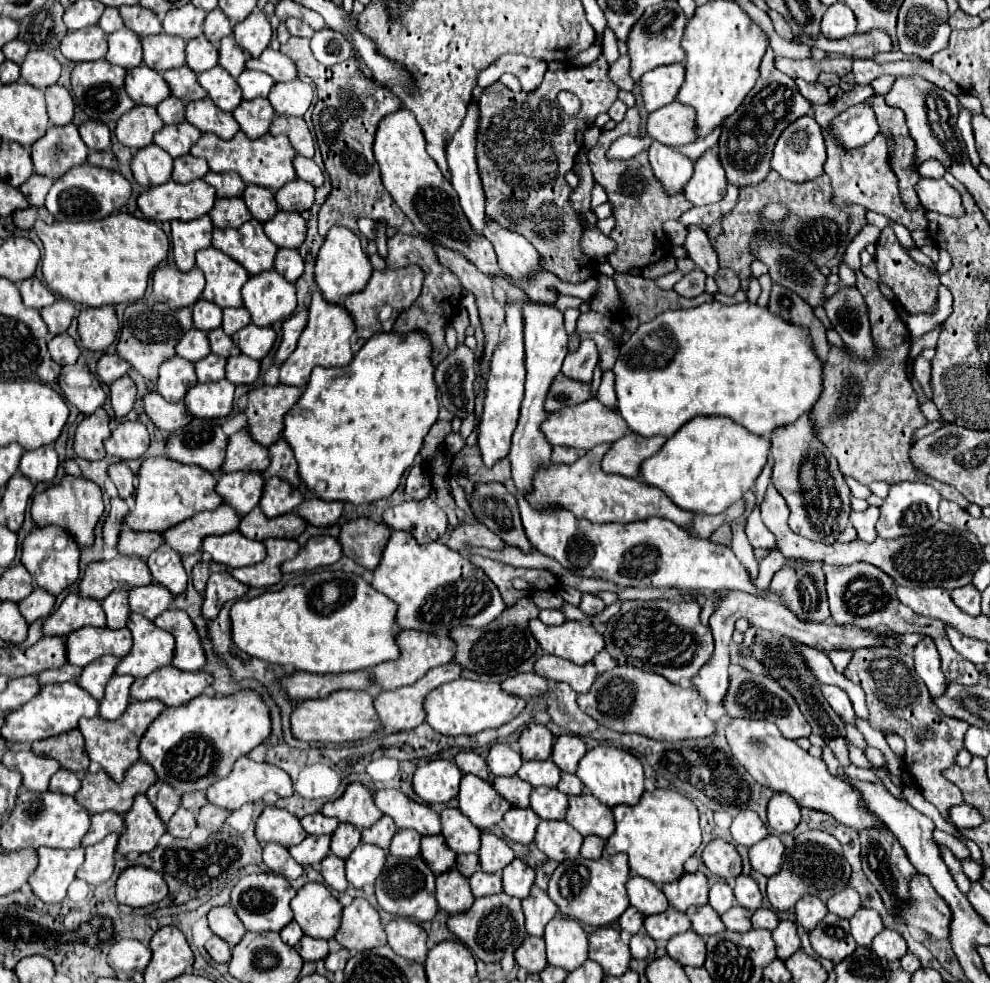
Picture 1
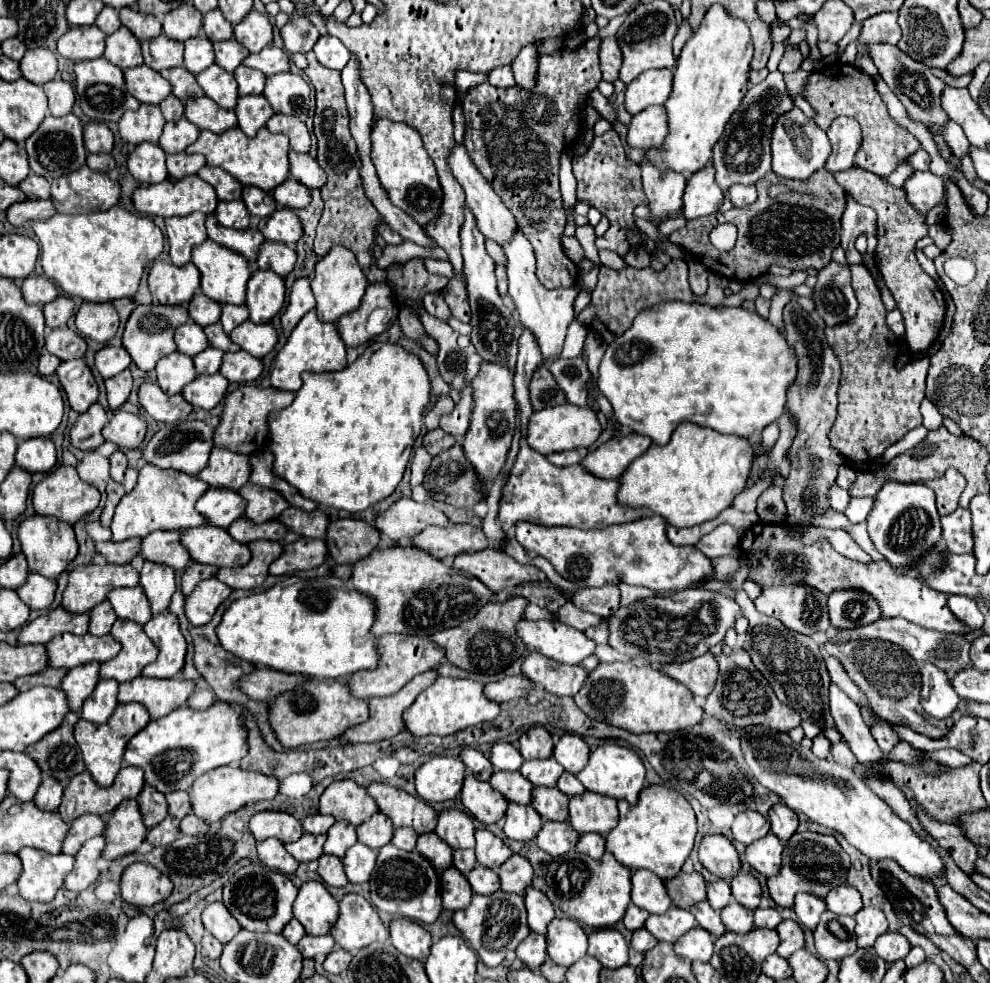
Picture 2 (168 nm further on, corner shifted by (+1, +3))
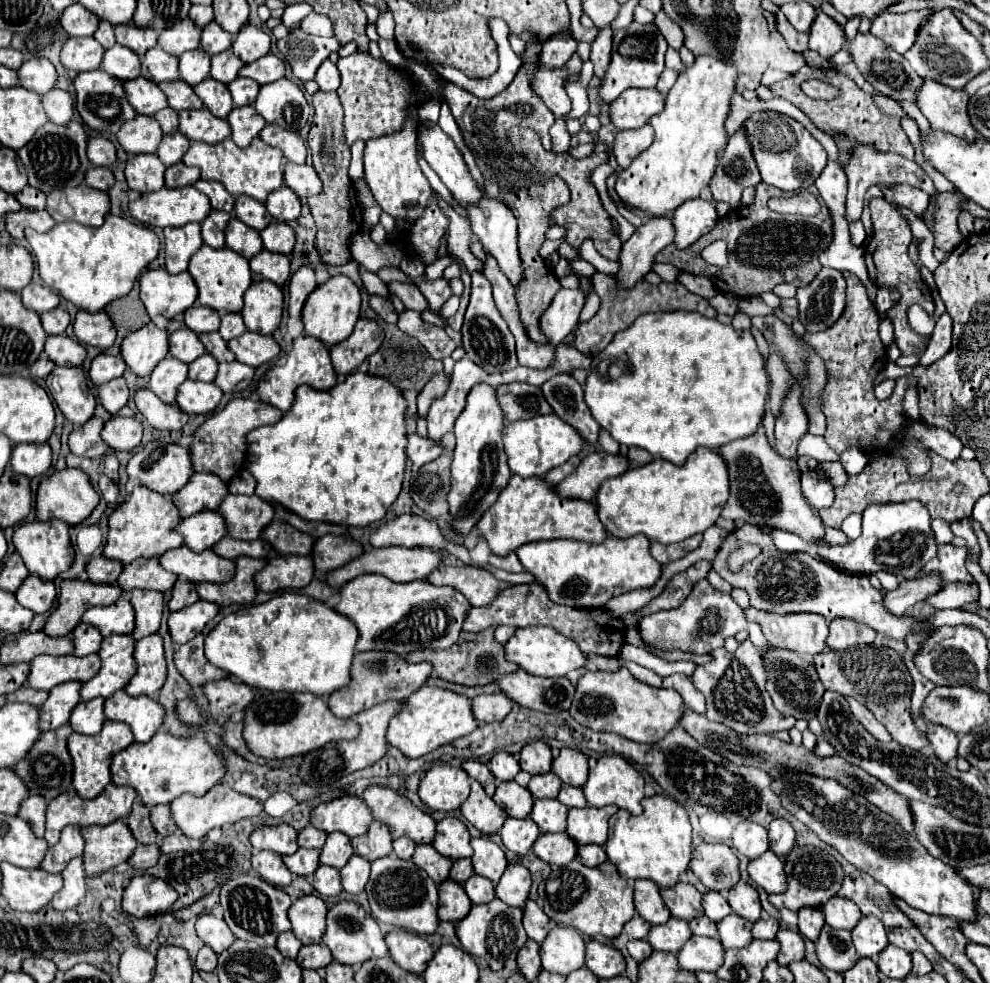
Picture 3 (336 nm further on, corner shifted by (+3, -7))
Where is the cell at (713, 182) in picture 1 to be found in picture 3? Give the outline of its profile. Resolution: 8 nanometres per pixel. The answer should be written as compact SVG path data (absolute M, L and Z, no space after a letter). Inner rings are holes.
M701 198L685 202L673 214L673 228L675 228L673 244L679 250L685 250L693 242L697 242L703 234L713 230L717 220L719 216L711 202L701 200Z

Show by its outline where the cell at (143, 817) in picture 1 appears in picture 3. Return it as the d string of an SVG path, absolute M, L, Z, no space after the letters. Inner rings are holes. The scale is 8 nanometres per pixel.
M115 820L107 826L87 826L81 828L81 834L85 836L83 866L87 876L97 876L125 862L137 848L137 840L125 820Z

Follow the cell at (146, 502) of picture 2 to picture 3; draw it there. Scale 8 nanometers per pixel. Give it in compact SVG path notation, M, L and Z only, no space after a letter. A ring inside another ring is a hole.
M135 486L131 496L111 512L107 526L107 542L103 546L103 556L109 560L117 560L123 566L131 564L137 558L155 558L161 556L167 550L179 548L183 544L181 534L173 532L173 528L179 524L179 512L173 506L169 496L157 494L145 486Z

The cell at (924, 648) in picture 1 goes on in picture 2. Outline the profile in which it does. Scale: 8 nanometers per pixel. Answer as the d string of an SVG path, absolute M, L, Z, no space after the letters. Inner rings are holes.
M923 662L921 666L921 706L929 716L947 718L959 704L959 696L951 688L951 678L947 672L935 668L931 662Z

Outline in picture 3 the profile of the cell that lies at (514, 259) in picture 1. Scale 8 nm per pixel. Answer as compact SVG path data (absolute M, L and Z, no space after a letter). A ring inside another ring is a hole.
M427 120L417 126L417 134L423 158L453 192L453 196L463 202L477 202L483 192L475 186L455 142L439 128L439 124Z

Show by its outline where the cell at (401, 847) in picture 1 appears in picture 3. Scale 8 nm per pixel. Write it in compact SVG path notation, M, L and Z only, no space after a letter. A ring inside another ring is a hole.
M397 838L397 840L393 840L393 850L399 858L411 858L415 844L409 842L409 838Z

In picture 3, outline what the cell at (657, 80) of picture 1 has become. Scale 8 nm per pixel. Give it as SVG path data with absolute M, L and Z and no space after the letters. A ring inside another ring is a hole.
M629 88L617 100L613 100L609 104L609 120L617 130L641 128L641 126L645 126L649 122L651 116L655 116L655 114L659 114L663 110L663 104L665 104L665 98L655 88Z

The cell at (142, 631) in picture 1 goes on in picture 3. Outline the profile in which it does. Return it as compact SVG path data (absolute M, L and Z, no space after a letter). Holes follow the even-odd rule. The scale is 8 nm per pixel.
M129 634L123 636L109 636L103 638L99 648L101 670L89 682L81 686L81 700L87 702L91 698L109 698L117 690L125 688L131 676L135 674L135 658L133 658L133 644L135 640Z

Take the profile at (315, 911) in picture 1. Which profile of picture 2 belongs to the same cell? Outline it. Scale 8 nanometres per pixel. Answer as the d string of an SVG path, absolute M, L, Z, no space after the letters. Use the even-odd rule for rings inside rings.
M305 882L295 898L293 914L303 924L307 934L325 935L339 916L339 902L321 882Z

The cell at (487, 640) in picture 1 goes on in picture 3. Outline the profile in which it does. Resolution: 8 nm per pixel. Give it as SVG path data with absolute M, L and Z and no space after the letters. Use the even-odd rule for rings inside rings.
M493 626L489 630L479 632L479 634L461 632L459 640L451 648L447 648L447 650L419 650L419 652L411 652L411 654L405 656L405 660L407 662L427 662L429 660L429 664L435 670L435 676L441 678L441 680L447 680L447 682L455 682L455 684L463 684L463 686L491 684L501 674L509 674L513 670L519 670L517 664L505 660L503 646L499 642L495 642L493 632L495 632Z

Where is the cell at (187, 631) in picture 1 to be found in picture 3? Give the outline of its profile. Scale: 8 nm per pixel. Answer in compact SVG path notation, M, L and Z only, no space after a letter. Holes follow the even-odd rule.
M159 634L145 636L135 642L133 658L137 662L135 676L125 686L131 696L153 696L161 690L167 678L167 664L163 658L163 640Z

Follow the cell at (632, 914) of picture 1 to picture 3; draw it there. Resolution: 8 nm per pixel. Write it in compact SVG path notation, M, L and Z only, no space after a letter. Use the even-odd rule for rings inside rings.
M633 914L633 918L625 924L625 932L629 934L629 938L633 940L633 938L645 938L647 936L647 932L649 932L649 928L651 928L651 924L647 922L647 920L643 920L639 914Z

